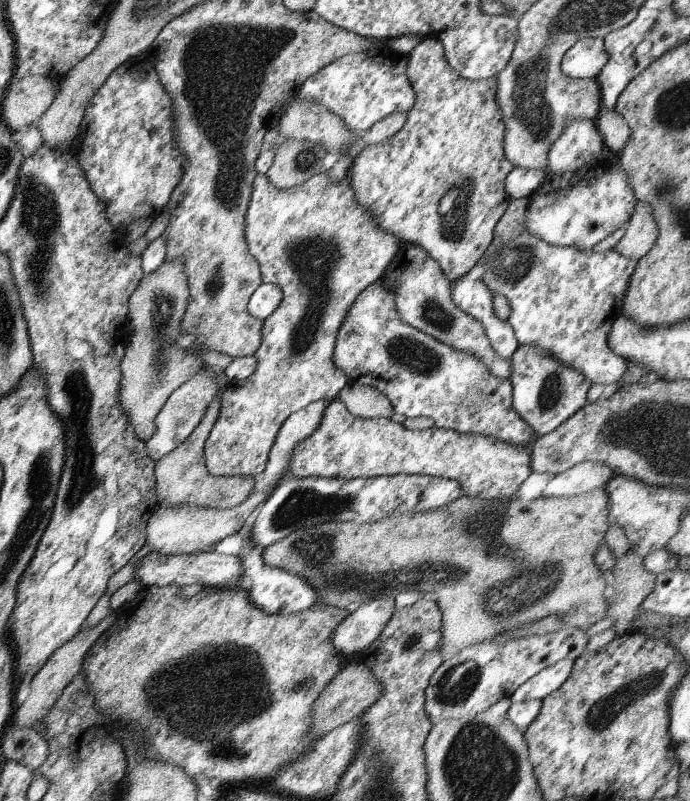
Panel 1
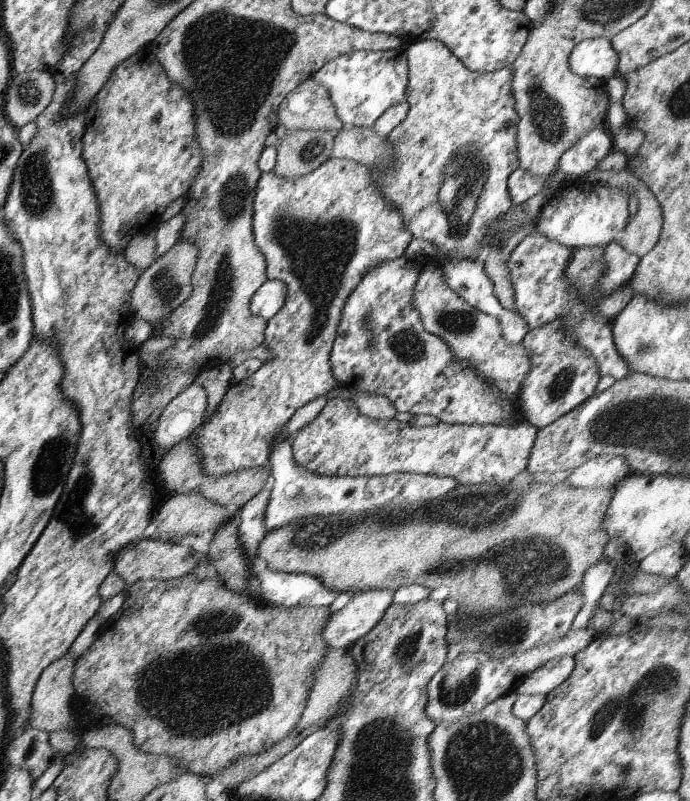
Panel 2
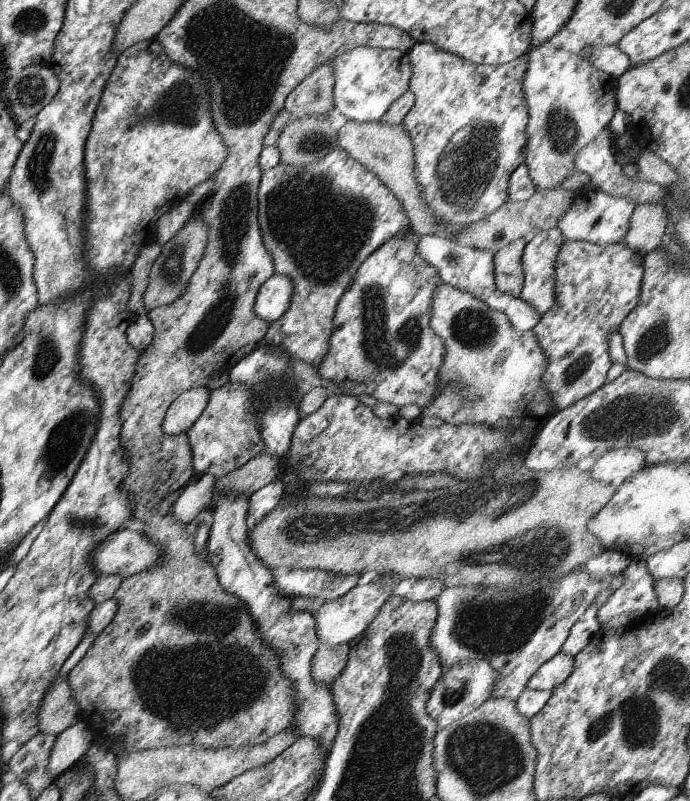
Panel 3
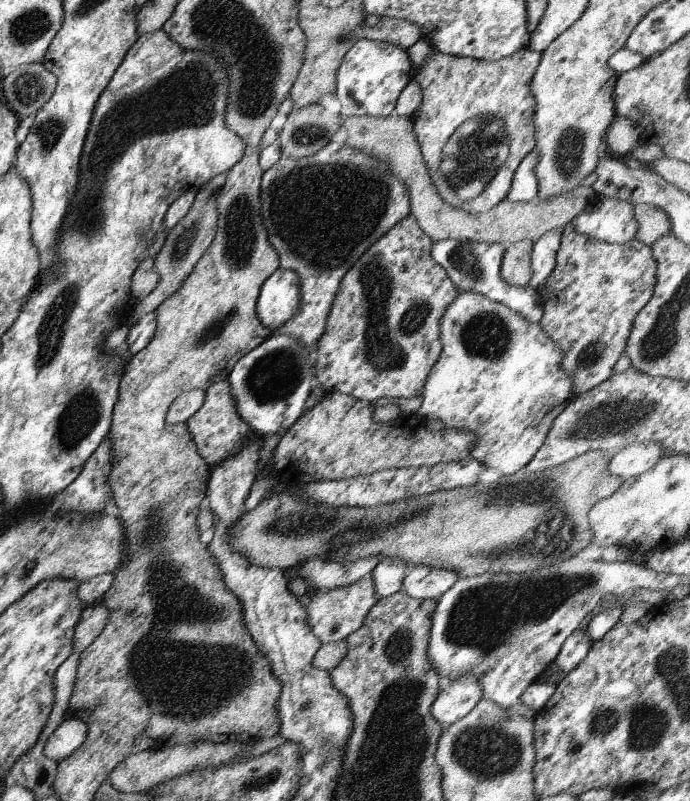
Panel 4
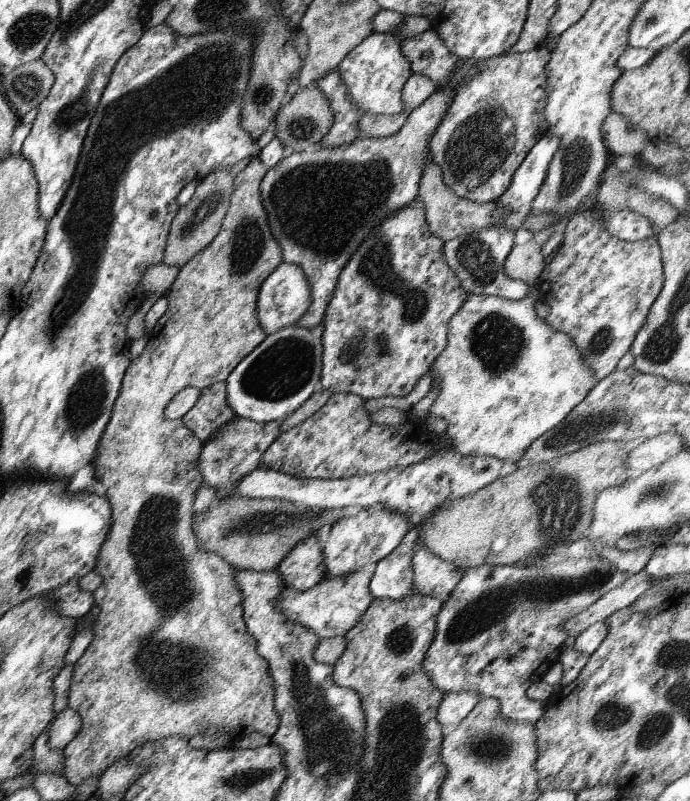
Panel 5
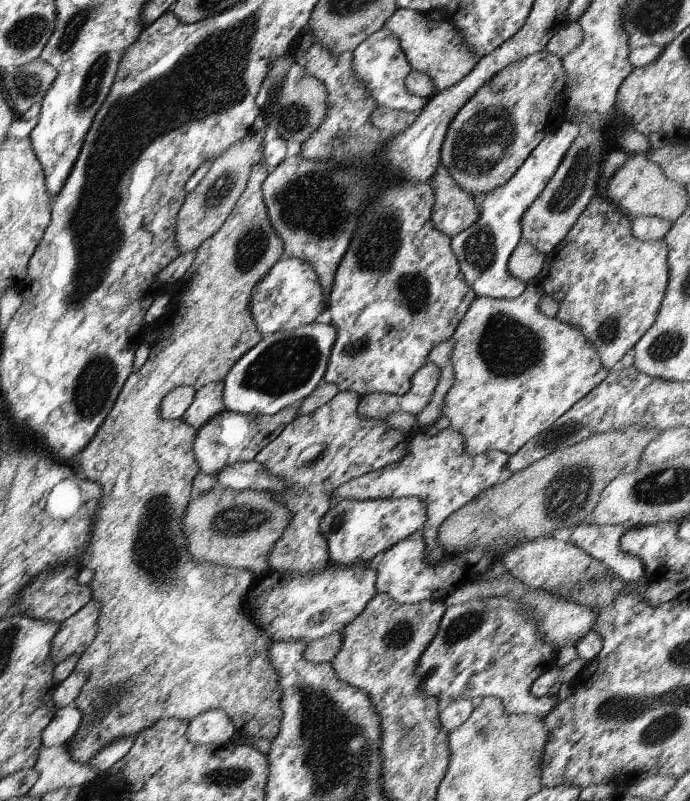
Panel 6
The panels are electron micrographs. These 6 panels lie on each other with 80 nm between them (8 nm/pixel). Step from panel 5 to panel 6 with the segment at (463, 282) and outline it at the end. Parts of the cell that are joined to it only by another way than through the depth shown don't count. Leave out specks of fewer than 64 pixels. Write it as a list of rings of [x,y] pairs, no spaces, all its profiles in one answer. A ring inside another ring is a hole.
[[[561,119],[554,134],[545,134],[533,148],[516,173],[502,185],[473,197],[477,206],[477,218],[465,230],[450,238],[450,249],[454,252],[463,278],[470,284],[477,297],[495,297],[513,300],[524,290],[527,283],[511,276],[506,267],[511,251],[517,246],[520,236],[520,218],[527,207],[541,192],[545,183],[553,176],[564,153],[577,138],[578,126]]]

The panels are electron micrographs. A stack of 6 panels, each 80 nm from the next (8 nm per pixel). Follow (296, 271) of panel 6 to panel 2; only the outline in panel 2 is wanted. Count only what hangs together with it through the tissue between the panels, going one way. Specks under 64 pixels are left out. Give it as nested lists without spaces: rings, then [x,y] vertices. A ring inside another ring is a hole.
[[[267,279],[250,298],[252,315],[268,321],[285,302],[286,286],[277,279]]]

